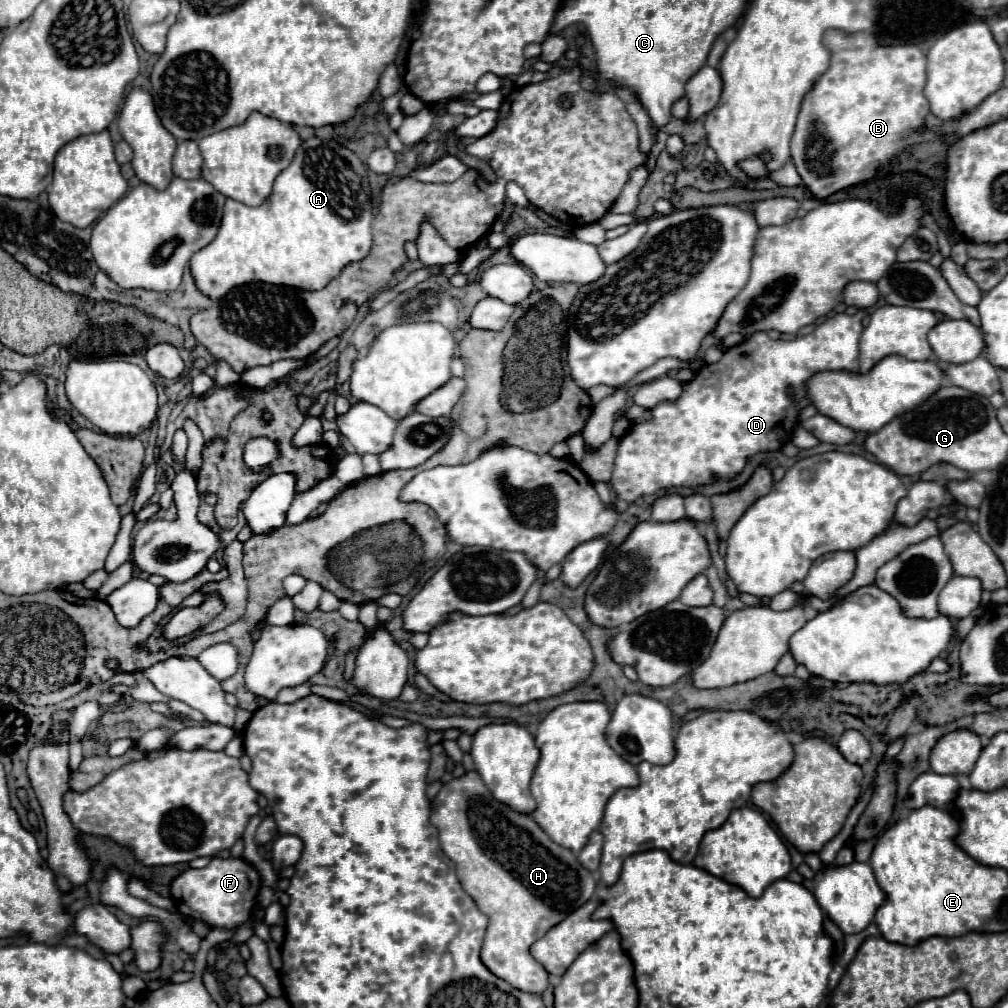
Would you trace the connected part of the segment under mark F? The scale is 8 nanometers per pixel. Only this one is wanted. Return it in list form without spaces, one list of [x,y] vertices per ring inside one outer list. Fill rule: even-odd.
[[[211,858],[205,868],[189,868],[171,882],[171,898],[175,908],[195,920],[203,920],[213,928],[241,926],[261,890],[261,878],[257,870],[243,858]]]

